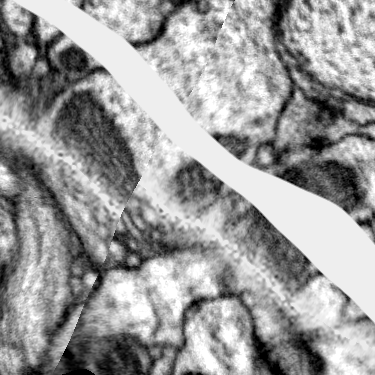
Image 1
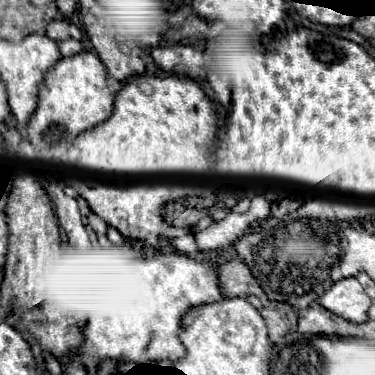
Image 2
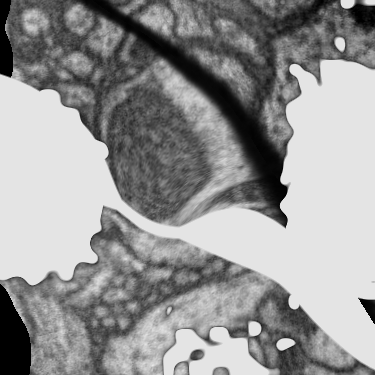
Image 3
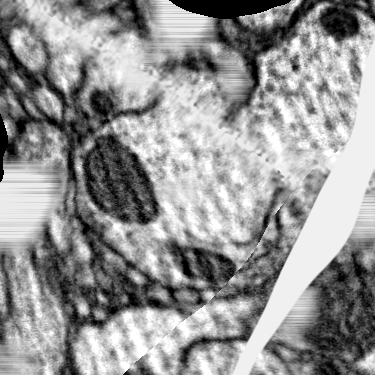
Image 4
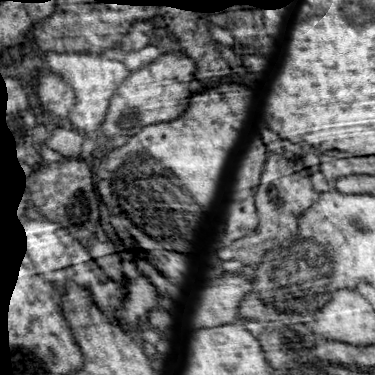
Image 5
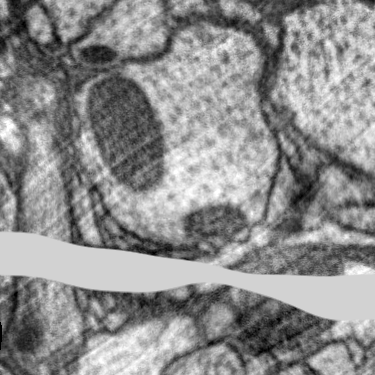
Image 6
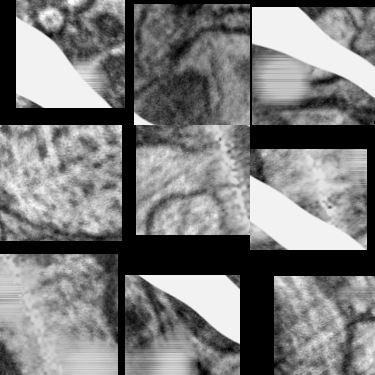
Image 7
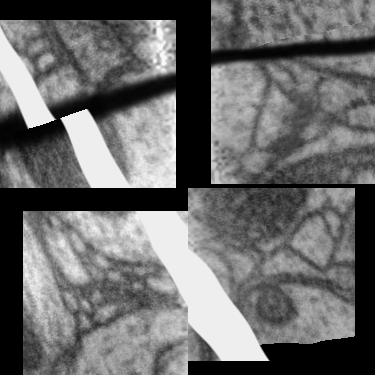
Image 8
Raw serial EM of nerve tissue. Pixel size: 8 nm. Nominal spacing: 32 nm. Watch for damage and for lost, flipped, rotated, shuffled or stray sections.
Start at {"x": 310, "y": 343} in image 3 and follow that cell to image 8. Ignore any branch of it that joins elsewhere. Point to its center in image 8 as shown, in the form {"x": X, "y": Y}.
{"x": 314, "y": 241}

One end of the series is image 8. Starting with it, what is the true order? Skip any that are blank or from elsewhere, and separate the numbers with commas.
8, 6, 2, 1, 7, 4, 5, 3

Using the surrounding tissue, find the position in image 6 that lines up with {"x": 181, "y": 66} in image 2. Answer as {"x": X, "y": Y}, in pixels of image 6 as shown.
{"x": 242, "y": 18}

